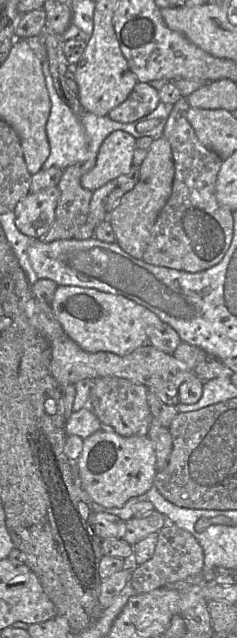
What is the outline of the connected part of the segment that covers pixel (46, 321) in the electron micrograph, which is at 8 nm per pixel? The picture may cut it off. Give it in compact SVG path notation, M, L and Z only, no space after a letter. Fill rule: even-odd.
M32 297L27 302L26 315L32 326L44 336L50 346L50 372L60 387L75 384L85 378L124 378L145 385L162 402L176 406L180 403L180 385L189 379L197 377L193 369L187 368L176 360L173 355L164 353L151 344L141 346L126 355L117 355L108 351L84 351L65 333L61 324L55 318L50 305L35 297Z

